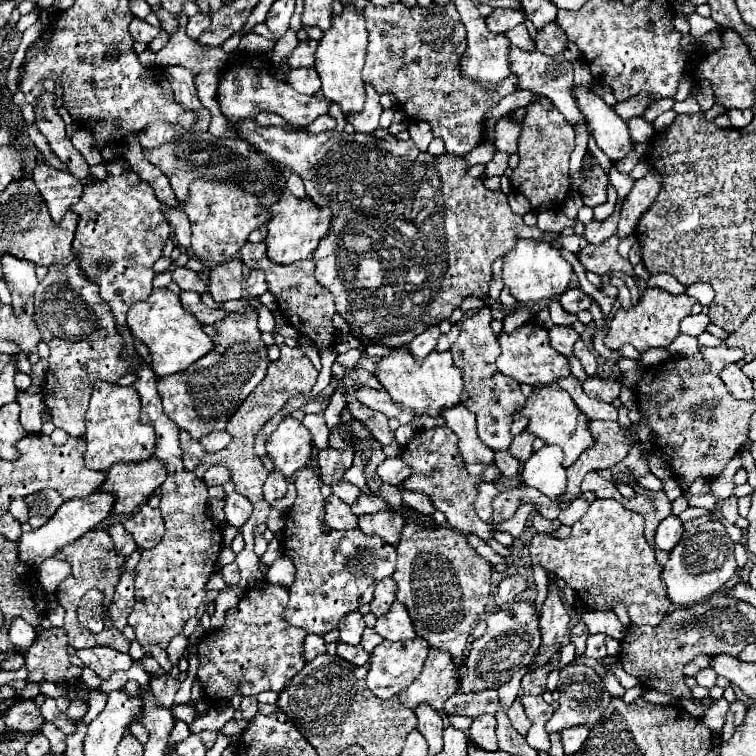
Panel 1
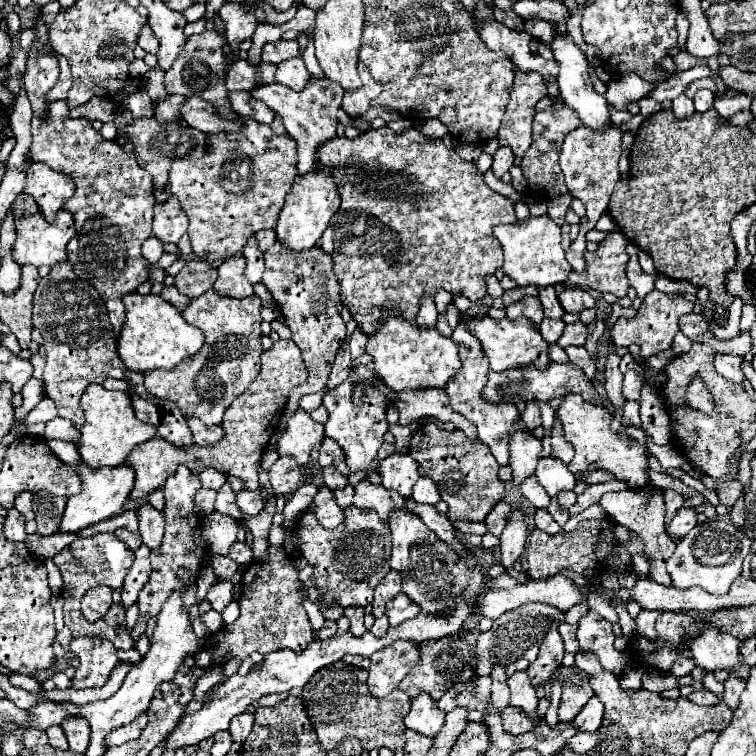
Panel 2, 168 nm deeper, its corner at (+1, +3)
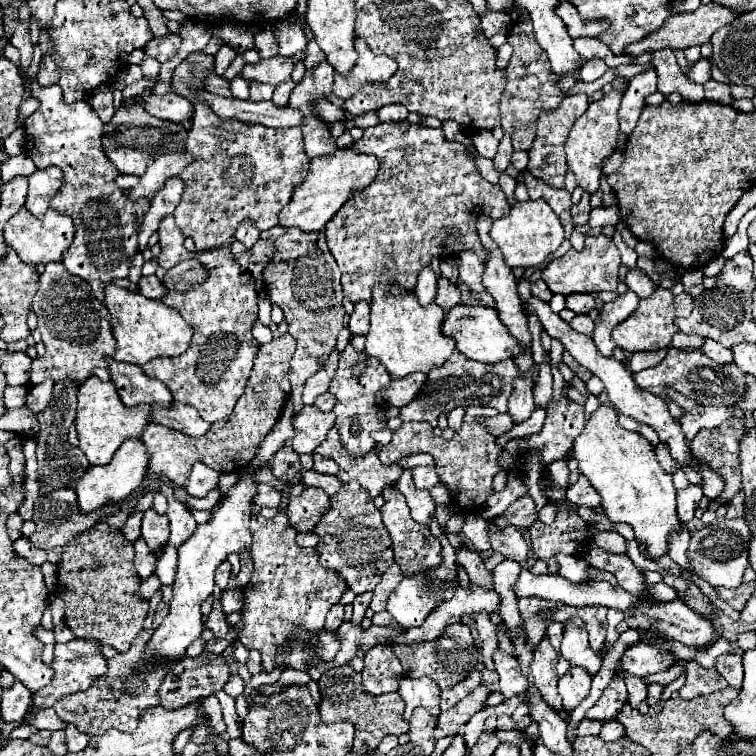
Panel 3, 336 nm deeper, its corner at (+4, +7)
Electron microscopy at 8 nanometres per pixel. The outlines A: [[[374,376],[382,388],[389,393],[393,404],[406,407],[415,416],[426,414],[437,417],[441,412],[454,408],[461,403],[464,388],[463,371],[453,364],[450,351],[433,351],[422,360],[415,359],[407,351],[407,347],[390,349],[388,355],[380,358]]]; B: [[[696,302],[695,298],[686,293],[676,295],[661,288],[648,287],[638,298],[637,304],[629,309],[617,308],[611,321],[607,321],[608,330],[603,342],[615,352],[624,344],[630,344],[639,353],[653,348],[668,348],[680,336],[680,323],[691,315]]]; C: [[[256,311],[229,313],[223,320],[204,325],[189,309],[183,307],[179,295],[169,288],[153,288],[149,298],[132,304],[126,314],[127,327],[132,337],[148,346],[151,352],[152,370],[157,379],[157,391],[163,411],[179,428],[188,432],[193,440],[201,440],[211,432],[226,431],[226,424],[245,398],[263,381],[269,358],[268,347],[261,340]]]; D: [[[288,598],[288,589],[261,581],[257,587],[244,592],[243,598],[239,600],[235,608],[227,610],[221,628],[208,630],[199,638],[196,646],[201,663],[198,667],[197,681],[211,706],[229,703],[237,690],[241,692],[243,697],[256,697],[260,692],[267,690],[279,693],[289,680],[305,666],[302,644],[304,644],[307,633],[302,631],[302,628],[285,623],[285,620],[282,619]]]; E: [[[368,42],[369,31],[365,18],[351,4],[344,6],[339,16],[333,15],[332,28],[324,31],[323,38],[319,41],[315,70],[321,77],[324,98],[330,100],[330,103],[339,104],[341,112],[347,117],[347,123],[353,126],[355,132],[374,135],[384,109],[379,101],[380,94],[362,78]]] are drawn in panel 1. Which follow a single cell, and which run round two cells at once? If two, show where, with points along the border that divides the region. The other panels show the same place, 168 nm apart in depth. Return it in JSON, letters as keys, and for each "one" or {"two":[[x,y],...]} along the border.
{"A":"one","B":"one","C":{"two":[[204,325],[202,329],[213,342],[213,347],[185,369],[158,377]]},"D":"one","E":{"two":[[365,83],[363,106],[359,111],[352,112],[346,116]]}}

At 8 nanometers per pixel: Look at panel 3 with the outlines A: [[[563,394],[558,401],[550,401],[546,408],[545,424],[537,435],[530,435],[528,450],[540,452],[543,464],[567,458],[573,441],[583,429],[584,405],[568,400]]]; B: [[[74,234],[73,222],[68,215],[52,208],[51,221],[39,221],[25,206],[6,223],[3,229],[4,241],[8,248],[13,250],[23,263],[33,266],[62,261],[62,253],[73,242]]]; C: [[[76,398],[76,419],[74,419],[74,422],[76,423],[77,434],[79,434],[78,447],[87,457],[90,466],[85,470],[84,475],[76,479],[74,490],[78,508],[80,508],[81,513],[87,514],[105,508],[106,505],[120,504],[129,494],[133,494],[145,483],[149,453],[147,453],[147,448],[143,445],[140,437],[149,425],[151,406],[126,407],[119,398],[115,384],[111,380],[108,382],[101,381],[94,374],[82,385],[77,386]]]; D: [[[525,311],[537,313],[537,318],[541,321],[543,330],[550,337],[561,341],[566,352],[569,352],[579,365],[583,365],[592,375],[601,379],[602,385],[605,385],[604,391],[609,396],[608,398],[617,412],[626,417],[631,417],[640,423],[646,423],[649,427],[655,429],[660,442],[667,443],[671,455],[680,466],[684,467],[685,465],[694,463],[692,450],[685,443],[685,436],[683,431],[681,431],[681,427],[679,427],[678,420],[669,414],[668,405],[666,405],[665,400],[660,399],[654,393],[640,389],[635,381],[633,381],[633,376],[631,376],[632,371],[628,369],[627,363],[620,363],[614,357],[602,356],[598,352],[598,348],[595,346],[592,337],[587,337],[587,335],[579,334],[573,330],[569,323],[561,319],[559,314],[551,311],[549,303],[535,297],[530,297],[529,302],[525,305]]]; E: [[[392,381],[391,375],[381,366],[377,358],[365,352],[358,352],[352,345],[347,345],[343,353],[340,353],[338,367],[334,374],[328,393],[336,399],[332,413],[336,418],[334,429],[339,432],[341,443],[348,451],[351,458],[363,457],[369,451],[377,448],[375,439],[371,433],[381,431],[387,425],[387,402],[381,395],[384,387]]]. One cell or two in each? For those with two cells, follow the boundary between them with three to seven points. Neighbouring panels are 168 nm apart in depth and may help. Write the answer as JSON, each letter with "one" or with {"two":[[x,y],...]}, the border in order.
{"A":"one","B":"one","C":{"two":[[139,439],[128,438],[115,451],[108,462],[103,465],[90,466]]},"D":"one","E":"one"}

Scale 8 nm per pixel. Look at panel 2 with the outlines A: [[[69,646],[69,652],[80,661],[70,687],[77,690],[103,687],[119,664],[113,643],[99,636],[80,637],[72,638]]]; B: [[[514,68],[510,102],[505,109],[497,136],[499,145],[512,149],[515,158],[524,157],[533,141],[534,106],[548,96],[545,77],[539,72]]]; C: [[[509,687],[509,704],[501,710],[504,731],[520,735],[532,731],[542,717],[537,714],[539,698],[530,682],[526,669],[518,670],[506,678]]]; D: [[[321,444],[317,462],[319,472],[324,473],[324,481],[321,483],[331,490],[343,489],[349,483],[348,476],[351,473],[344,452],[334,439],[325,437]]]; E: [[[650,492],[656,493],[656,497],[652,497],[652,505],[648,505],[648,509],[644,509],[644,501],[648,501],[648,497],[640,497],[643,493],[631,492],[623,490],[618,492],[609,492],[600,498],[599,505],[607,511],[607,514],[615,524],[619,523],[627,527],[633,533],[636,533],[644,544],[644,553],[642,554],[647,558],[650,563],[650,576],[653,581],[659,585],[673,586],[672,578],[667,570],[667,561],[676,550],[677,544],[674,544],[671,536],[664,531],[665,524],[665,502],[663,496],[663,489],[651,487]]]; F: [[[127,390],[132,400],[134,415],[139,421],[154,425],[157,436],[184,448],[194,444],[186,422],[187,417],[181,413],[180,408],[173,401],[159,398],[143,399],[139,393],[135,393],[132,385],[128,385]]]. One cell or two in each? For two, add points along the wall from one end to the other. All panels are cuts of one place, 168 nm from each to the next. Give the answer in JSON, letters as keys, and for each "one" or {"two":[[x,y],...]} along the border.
{"A":"one","B":"one","C":{"two":[[508,704],[521,708],[534,724]]},"D":{"two":[[320,468],[333,465],[347,478]]},"E":"one","F":"one"}

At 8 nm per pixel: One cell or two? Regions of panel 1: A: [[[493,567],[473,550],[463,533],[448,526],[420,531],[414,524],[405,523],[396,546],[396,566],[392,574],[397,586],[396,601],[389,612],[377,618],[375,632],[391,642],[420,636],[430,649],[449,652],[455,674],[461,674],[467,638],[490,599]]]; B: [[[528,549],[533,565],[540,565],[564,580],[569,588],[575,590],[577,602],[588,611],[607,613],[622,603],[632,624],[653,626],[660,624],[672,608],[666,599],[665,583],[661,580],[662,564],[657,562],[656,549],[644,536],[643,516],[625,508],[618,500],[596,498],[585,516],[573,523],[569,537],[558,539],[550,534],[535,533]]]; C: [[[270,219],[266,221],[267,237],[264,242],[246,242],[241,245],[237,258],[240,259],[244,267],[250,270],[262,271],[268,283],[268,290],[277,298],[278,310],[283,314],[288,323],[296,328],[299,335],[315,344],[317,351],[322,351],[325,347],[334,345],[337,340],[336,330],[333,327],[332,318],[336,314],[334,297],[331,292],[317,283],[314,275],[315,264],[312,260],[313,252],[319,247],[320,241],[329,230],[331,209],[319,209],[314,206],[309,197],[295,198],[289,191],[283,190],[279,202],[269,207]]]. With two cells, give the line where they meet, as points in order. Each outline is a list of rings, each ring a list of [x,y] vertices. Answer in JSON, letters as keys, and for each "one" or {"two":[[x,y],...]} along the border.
{"A":{"two":[[396,601],[399,601],[406,609],[416,635]]},"B":"one","C":{"two":[[264,242],[265,256],[275,263],[286,265],[306,257],[311,259]]}}

